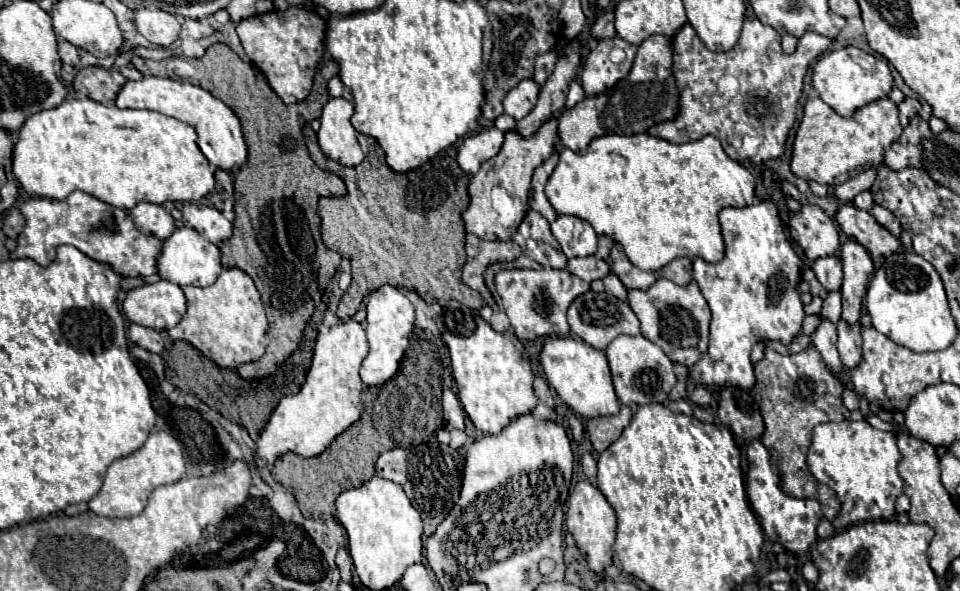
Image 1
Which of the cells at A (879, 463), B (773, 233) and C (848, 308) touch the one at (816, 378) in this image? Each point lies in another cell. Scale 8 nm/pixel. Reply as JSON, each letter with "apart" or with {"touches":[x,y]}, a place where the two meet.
{"A":{"touches":[813,474]},"B":{"touches":[755,377]},"C":"apart"}

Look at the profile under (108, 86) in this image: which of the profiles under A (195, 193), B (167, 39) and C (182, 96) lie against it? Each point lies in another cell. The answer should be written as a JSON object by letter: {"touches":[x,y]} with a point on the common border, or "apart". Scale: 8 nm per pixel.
{"A":{"touches":[95,100]},"B":"apart","C":{"touches":[119,90]}}

